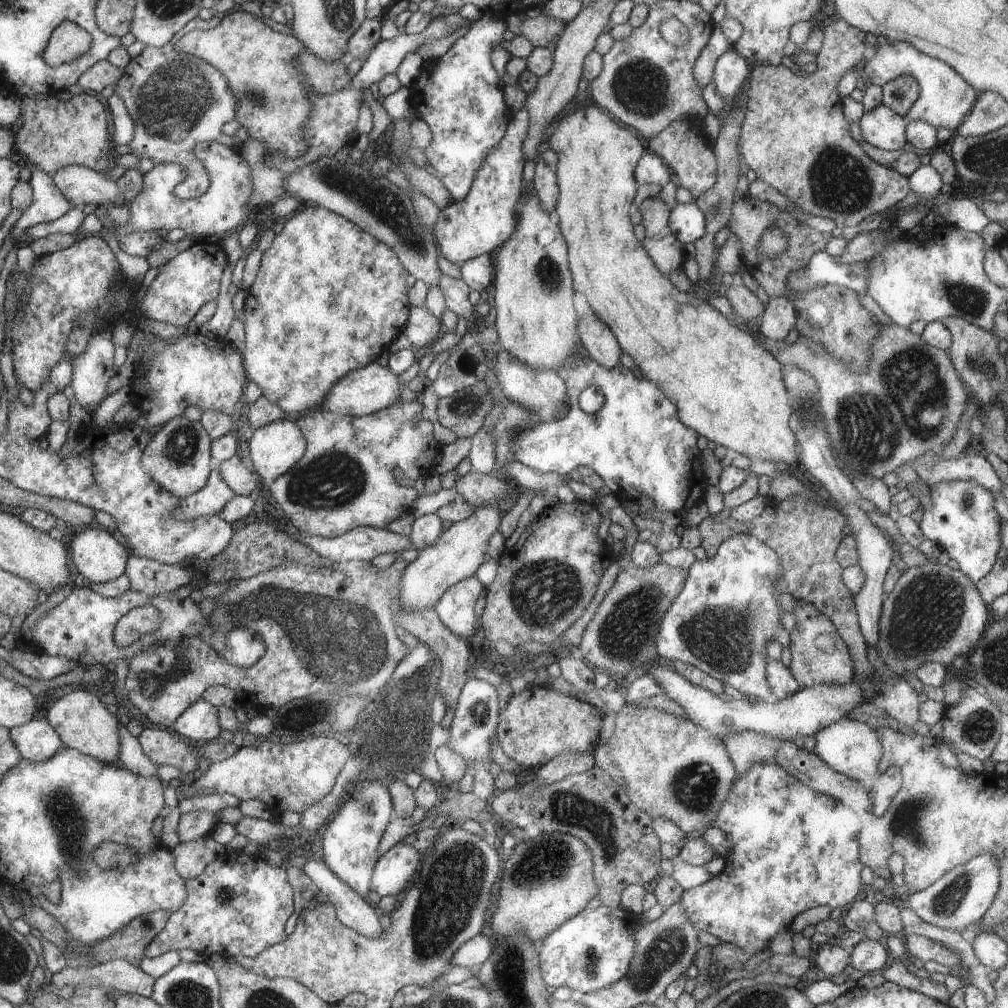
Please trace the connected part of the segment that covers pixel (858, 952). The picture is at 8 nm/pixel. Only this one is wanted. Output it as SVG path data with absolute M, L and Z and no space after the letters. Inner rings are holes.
M866 938L854 946L849 958L849 965L855 969L856 976L867 975L886 966L888 952L881 942Z

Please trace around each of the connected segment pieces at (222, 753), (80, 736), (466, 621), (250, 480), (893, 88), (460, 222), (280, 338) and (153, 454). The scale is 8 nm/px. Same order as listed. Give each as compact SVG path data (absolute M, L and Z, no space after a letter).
M156 726L142 730L138 741L144 755L152 763L174 766L184 775L194 773L204 758L212 759L213 763L221 762L237 754L240 749L236 744L222 744L216 740L195 745L185 737Z
M66 688L64 694L59 694L47 706L44 715L50 726L56 728L64 747L81 751L106 764L118 764L121 750L121 735L118 734L120 722L86 688Z
M470 576L446 590L435 606L435 612L444 626L456 635L464 637L469 637L474 629L478 630L474 608L484 588L476 576Z
M238 454L229 460L224 460L218 470L235 495L250 497L252 490L263 484L255 472L250 472L246 468Z
M904 74L890 80L882 87L882 90L882 105L890 108L899 116L905 116L913 109L913 104L918 101L920 88L918 82L910 74Z
M527 104L524 108L512 113L505 136L500 140L492 152L488 152L482 168L476 172L476 178L472 182L468 196L462 201L454 201L450 206L446 206L438 214L436 225L433 229L439 255L447 258L453 265L459 266L462 262L467 262L472 258L477 258L482 254L493 254L498 248L514 234L518 223L516 206L522 197L522 166L524 166L524 147L526 132L529 130L530 117Z
M310 206L304 208L300 213L294 212L294 215L290 216L290 220L282 221L282 225L284 226L282 232L278 235L275 234L270 248L264 250L256 281L247 291L243 323L246 330L246 344L241 355L247 381L255 383L260 388L261 396L281 406L282 411L286 414L298 414L298 412L306 412L306 410L310 411L314 408L320 409L328 398L330 390L334 388L334 384L338 384L346 374L365 368L370 365L370 362L374 362L376 354L380 354L382 348L386 348L400 334L400 328L404 328L408 312L410 312L408 310L408 292L406 292L408 290L408 284L406 284L408 274L406 274L404 264L397 258L396 252L381 241L378 242L376 237L362 230L362 227L358 227L356 223L349 222L348 219L333 211Z
M184 415L176 416L151 438L141 462L154 482L162 486L162 490L168 490L182 500L199 492L209 481L209 476L213 473L210 468L212 442L209 432L199 421L192 422Z

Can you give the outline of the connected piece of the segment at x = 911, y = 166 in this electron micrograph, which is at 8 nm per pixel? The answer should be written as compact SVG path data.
M868 142L859 143L860 148L866 152L866 155L881 166L886 166L890 170L896 170L901 176L910 177L918 168L921 168L920 155L912 152L906 152L903 149L896 151L884 151Z

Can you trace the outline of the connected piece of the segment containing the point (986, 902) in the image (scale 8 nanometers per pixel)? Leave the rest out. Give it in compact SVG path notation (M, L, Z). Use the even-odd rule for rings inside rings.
M991 853L978 854L974 858L970 858L964 864L954 866L952 870L948 870L942 878L936 880L934 884L928 886L921 892L912 893L908 898L909 907L924 923L952 930L953 932L962 933L973 929L976 931L978 920L984 917L984 914L992 906L994 898L1000 886L1000 866L998 860Z

